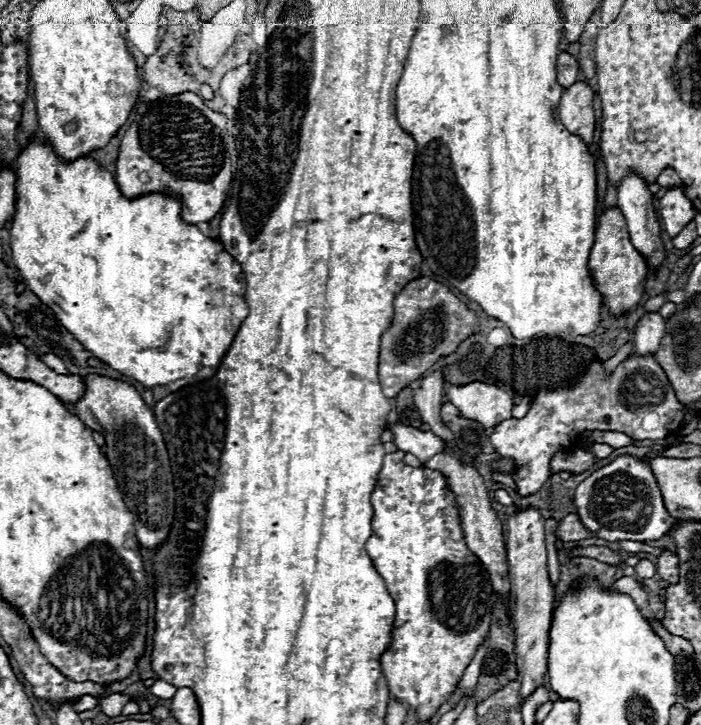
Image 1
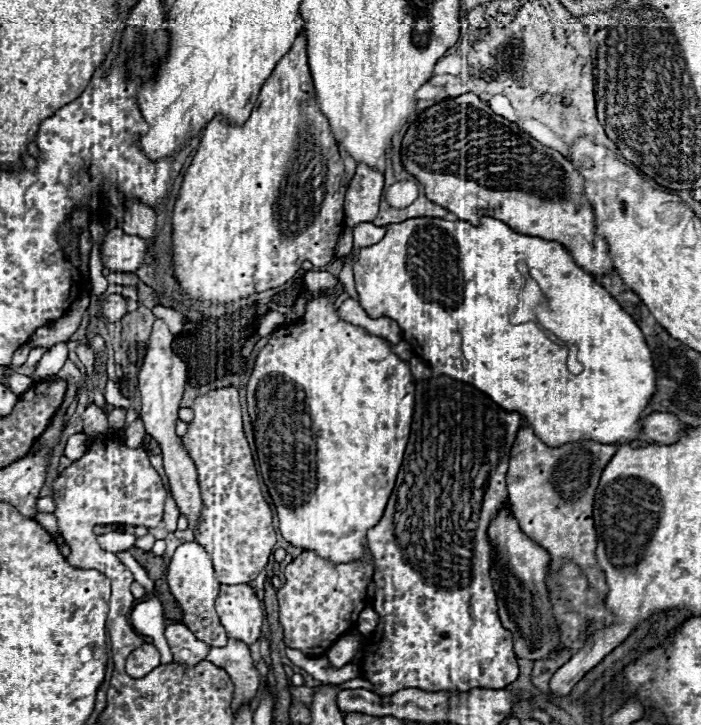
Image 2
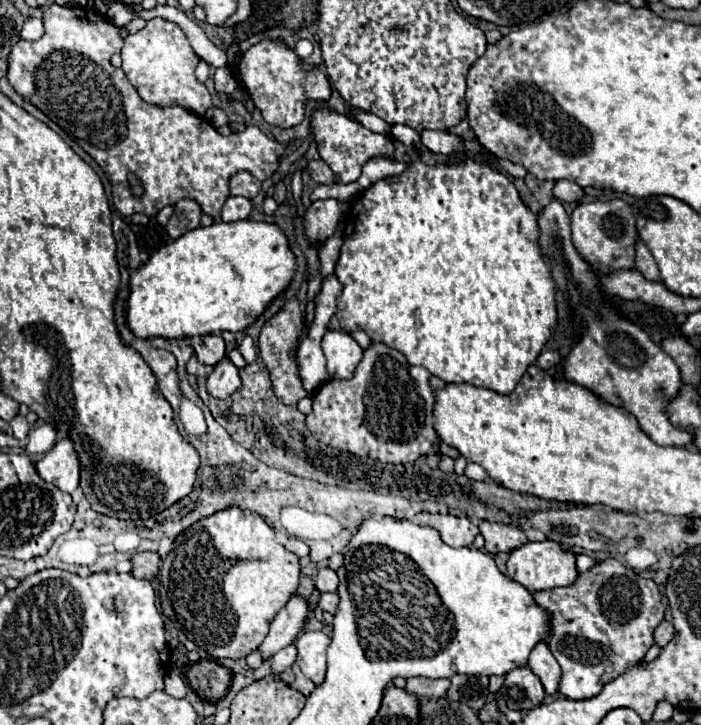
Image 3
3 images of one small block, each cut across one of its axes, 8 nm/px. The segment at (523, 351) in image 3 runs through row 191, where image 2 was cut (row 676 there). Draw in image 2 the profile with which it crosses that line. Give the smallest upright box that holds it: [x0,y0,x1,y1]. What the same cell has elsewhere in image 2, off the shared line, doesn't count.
[362,378,522,696]

